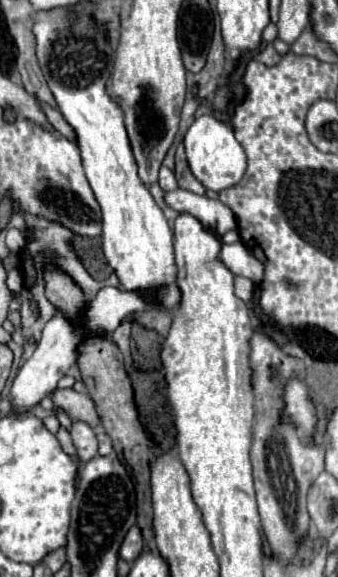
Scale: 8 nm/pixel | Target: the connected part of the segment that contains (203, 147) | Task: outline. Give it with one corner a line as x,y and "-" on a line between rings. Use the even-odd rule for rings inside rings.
200,116
194,120
194,124
188,128
184,136
186,146
186,158
190,164
192,174
214,192
220,192
224,188
230,188
238,184
246,172
246,154
240,142
234,138
234,132
224,122
216,120
214,116

